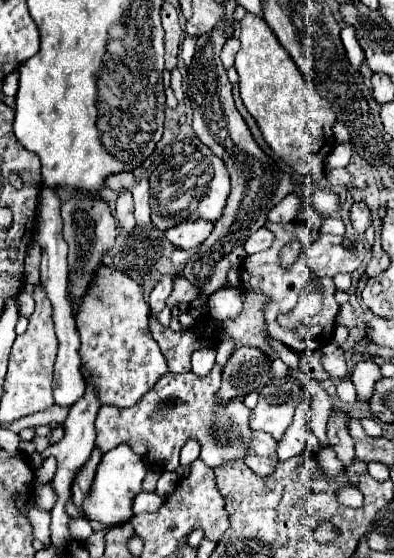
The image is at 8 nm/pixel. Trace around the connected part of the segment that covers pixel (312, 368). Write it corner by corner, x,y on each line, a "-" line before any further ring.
313,352
313,354
299,354
301,356
301,366
303,366
303,372
309,374
313,380
321,382
321,380
327,380
329,374
325,372
325,368
321,366
321,352

